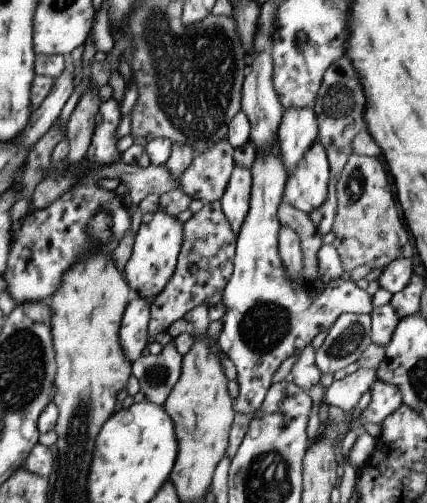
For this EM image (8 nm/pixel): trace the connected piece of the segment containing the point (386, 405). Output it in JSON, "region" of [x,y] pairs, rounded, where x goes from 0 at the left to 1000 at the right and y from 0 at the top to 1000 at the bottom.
{"region":[[[881,753],[867,763],[862,781],[867,783],[864,799],[843,825],[848,845],[857,839],[888,845],[939,803],[939,781],[916,761],[899,761]]]}

